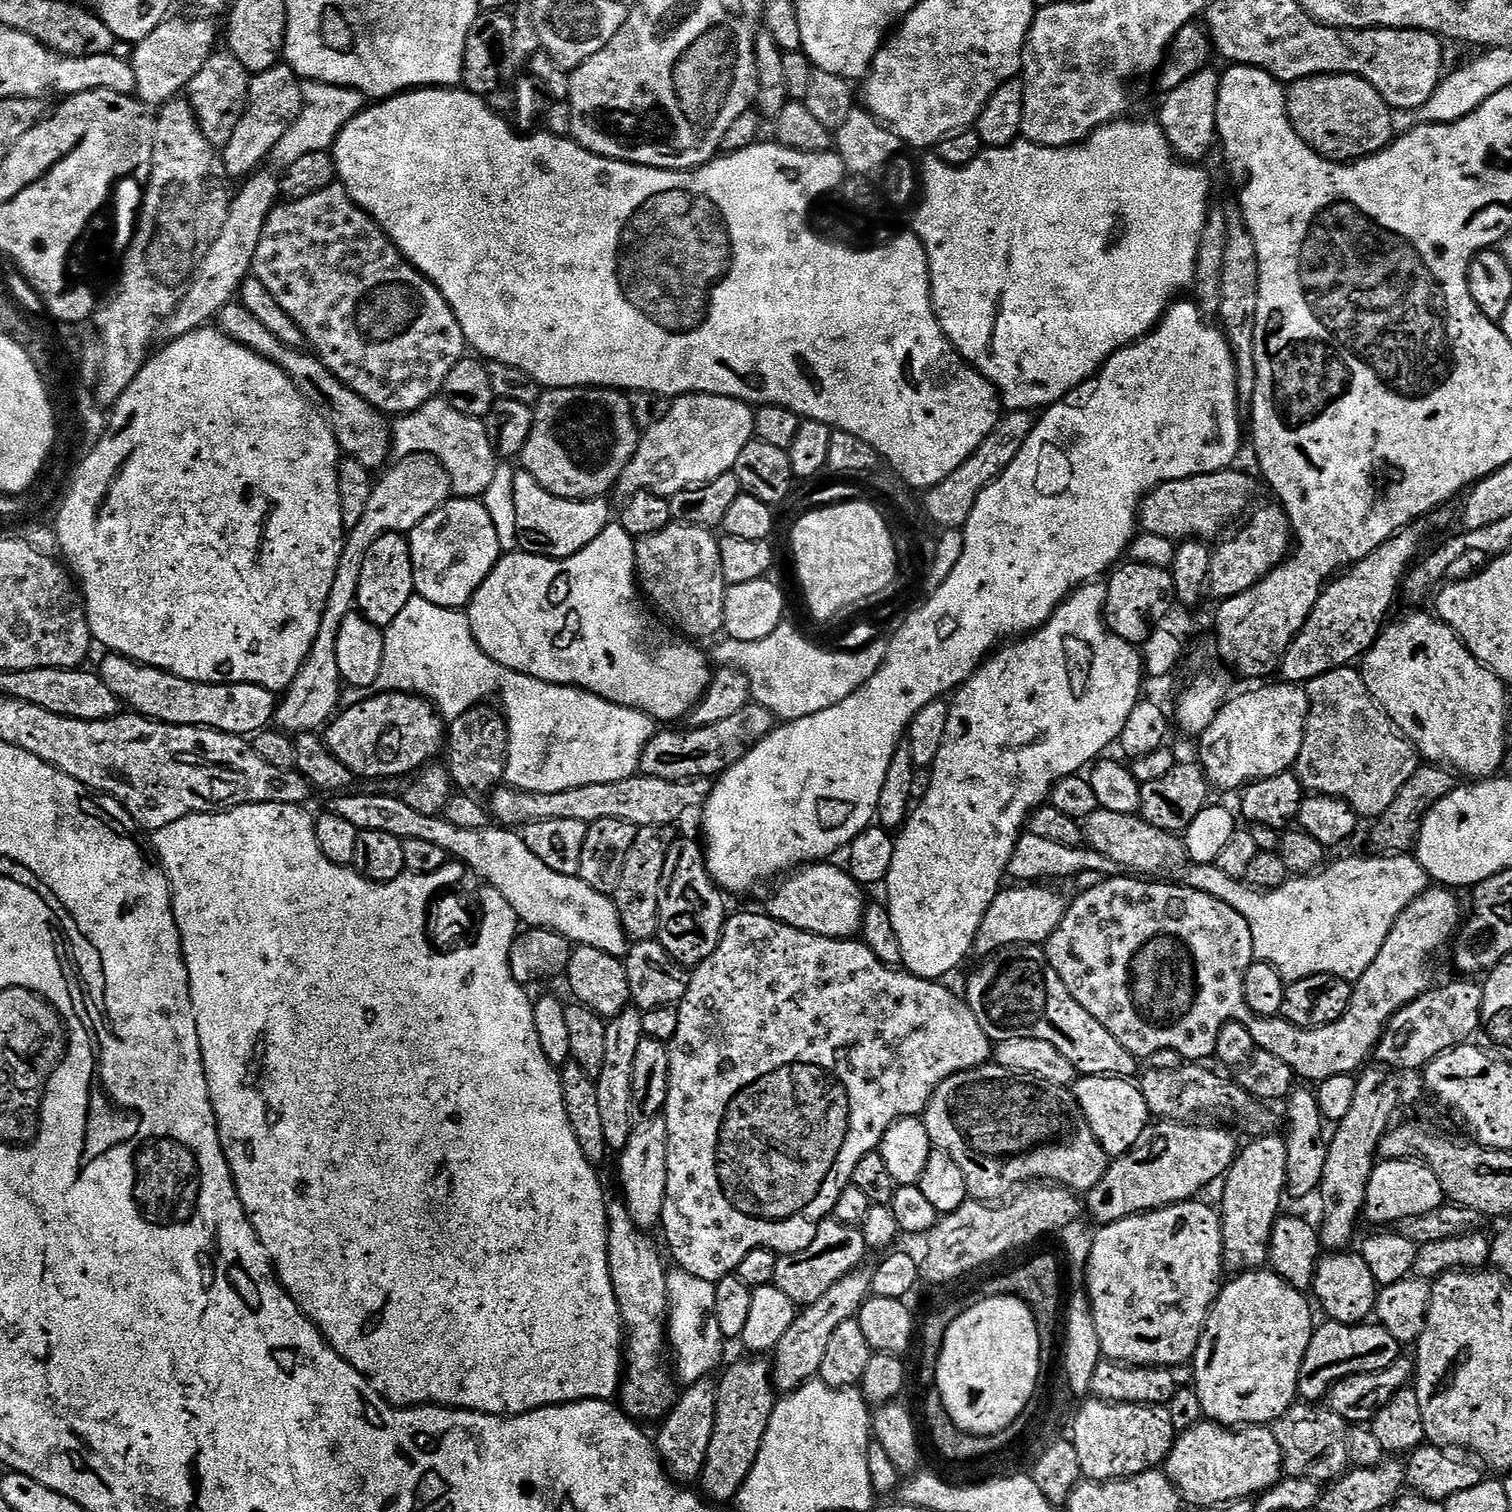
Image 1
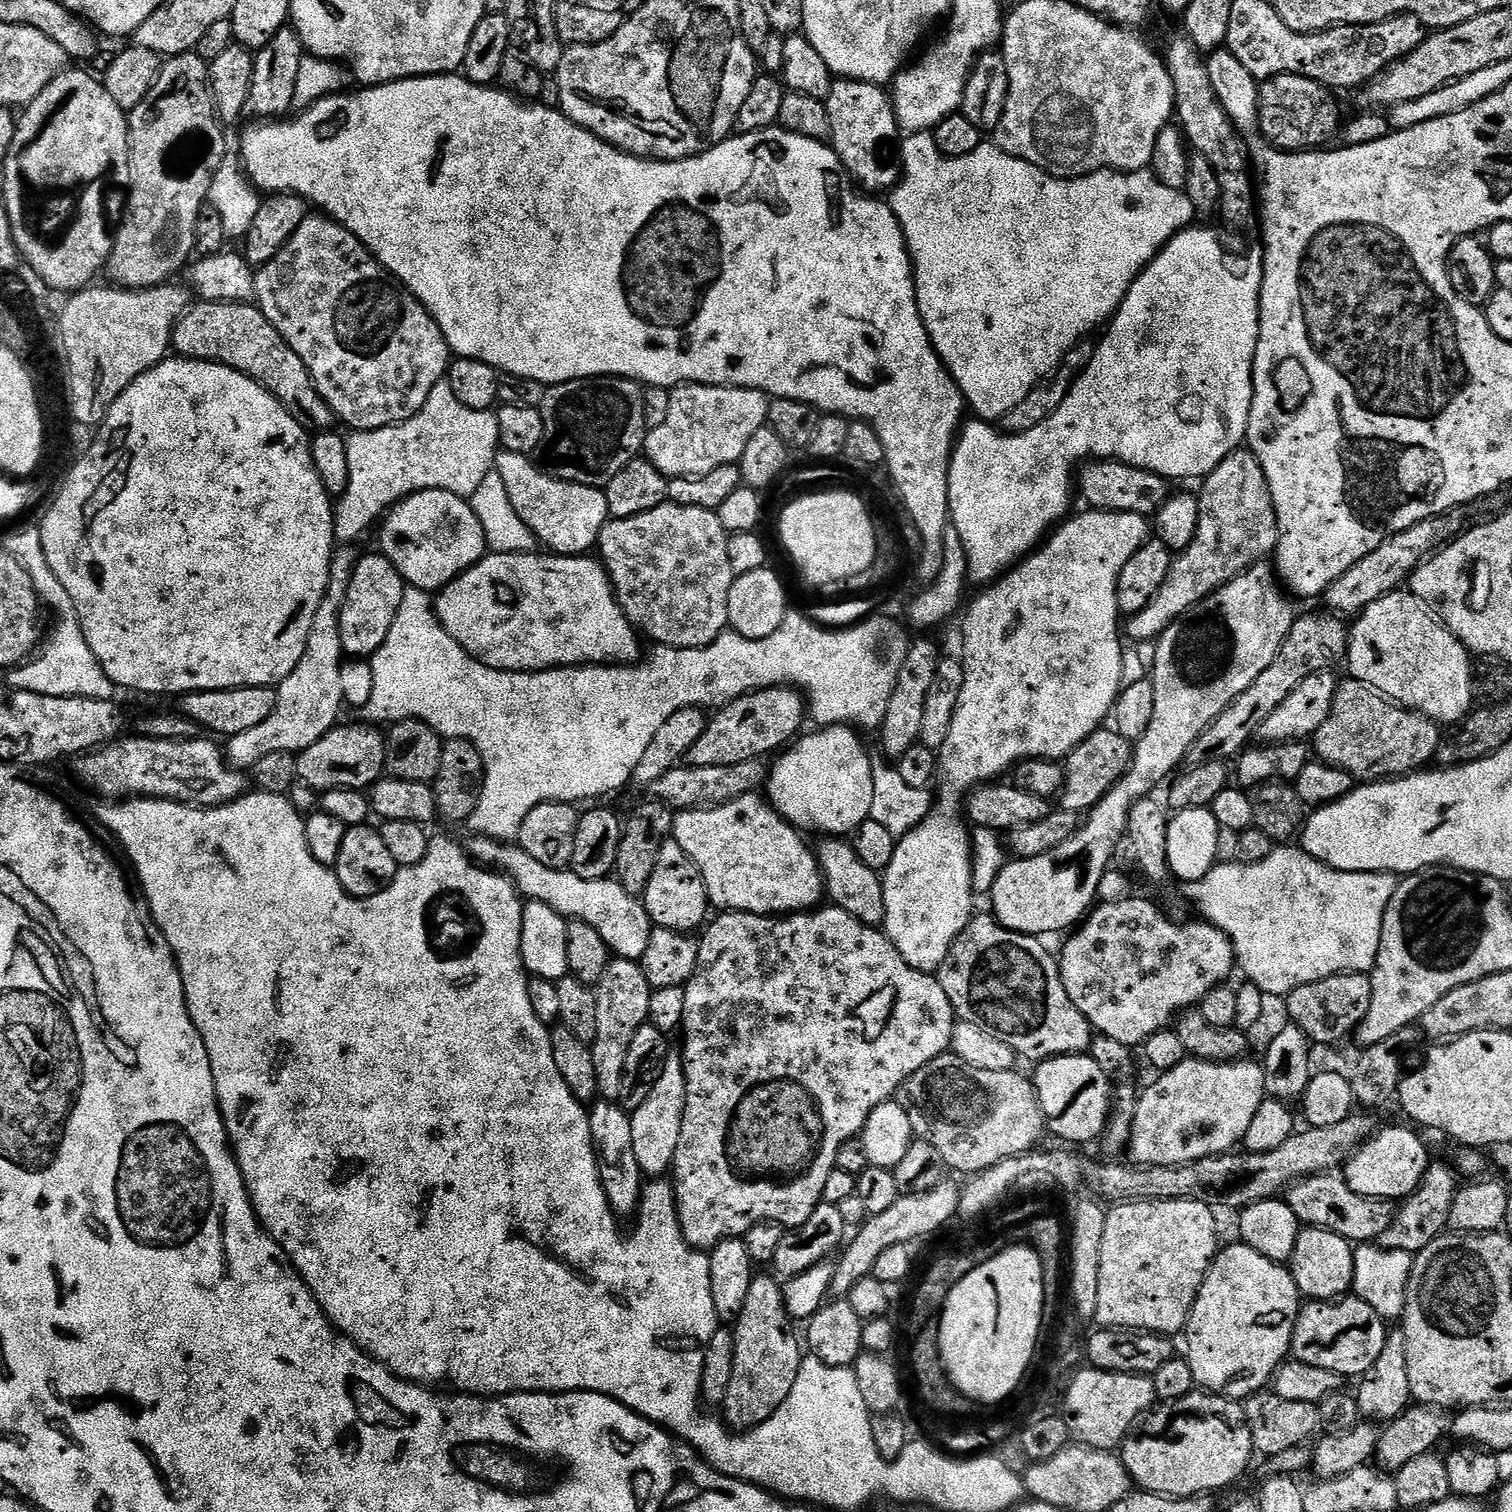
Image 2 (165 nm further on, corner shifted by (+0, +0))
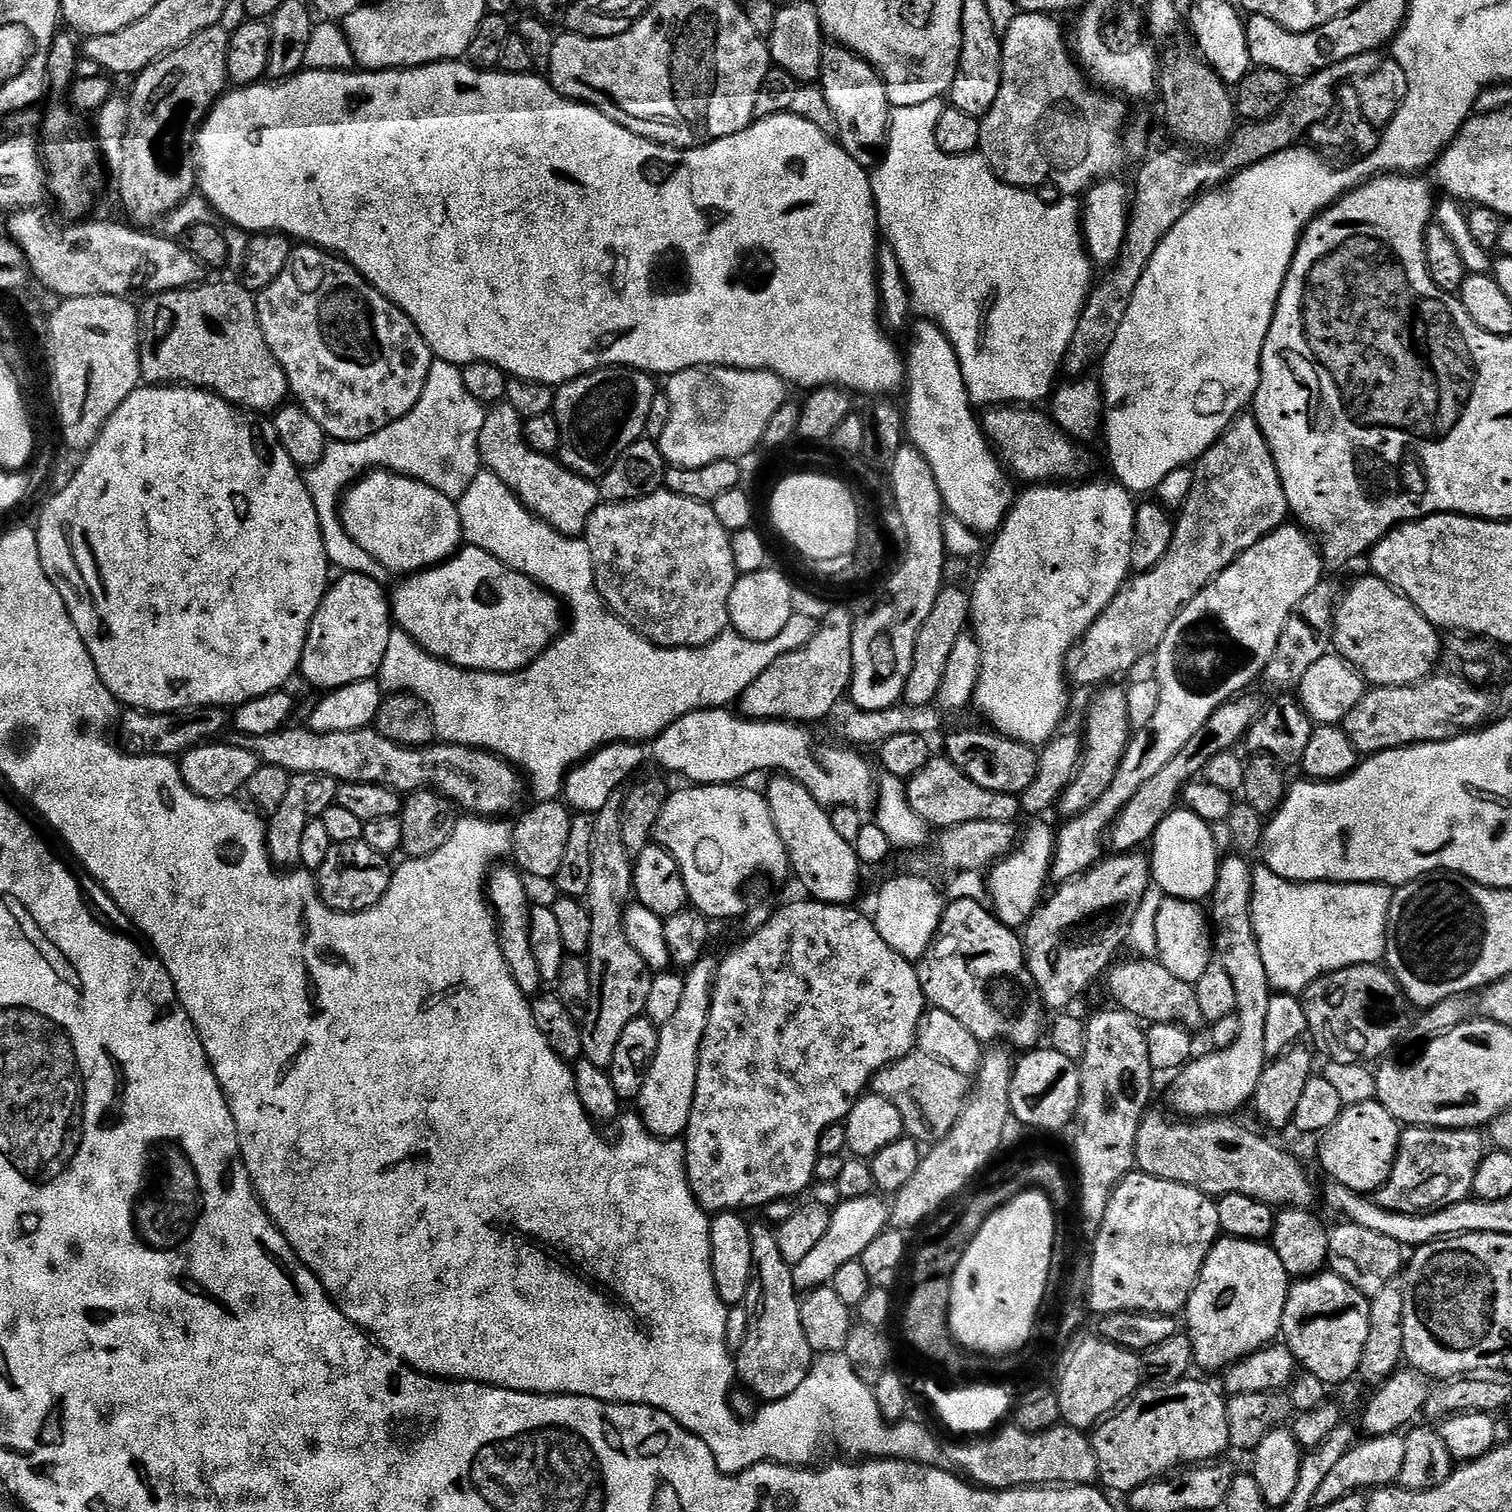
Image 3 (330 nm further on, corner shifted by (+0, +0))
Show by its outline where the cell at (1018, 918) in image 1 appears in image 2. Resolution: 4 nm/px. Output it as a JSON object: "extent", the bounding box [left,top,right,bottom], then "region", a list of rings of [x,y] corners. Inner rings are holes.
{"extent":[990,562,1298,938],"region":[[[1261,562],[1249,568],[1238,578],[1231,580],[1231,582],[1224,588],[1219,588],[1213,596],[1209,596],[1203,604],[1195,607],[1192,611],[1187,612],[1185,616],[1173,622],[1164,633],[1159,636],[1155,641],[1156,646],[1156,665],[1150,669],[1150,679],[1154,686],[1154,718],[1150,720],[1150,726],[1146,730],[1146,734],[1141,740],[1135,741],[1134,751],[1132,754],[1132,764],[1128,767],[1126,773],[1118,783],[1109,790],[1091,812],[1087,813],[1086,819],[1080,828],[1077,829],[1075,835],[1058,846],[1054,850],[1050,850],[1046,854],[1038,854],[1038,858],[1026,858],[1025,860],[1011,859],[998,874],[997,880],[993,884],[990,893],[990,900],[992,900],[992,908],[990,908],[991,915],[996,917],[998,923],[1004,928],[1010,929],[1012,932],[1021,932],[1023,936],[1035,936],[1037,938],[1044,938],[1047,932],[1064,932],[1075,929],[1091,913],[1094,905],[1097,903],[1098,884],[1100,883],[1105,871],[1110,868],[1113,863],[1112,855],[1116,852],[1116,843],[1119,840],[1125,839],[1128,831],[1128,819],[1130,818],[1131,808],[1134,807],[1138,801],[1146,799],[1153,795],[1156,787],[1163,782],[1167,781],[1185,763],[1188,752],[1194,746],[1194,742],[1209,728],[1214,721],[1218,718],[1218,714],[1222,714],[1222,710],[1226,710],[1226,706],[1230,706],[1230,702],[1234,702],[1234,698],[1238,698],[1238,694],[1242,694],[1242,690],[1246,690],[1246,686],[1250,686],[1250,682],[1254,682],[1254,678],[1258,678],[1258,674],[1262,674],[1262,670],[1266,670],[1266,666],[1270,666],[1270,662],[1274,662],[1274,658],[1278,654],[1278,650],[1282,646],[1282,642],[1286,642],[1286,638],[1290,634],[1292,624],[1296,621],[1298,612],[1297,609],[1292,609],[1293,601],[1282,591],[1281,585],[1277,583],[1278,577],[1267,563]]]}

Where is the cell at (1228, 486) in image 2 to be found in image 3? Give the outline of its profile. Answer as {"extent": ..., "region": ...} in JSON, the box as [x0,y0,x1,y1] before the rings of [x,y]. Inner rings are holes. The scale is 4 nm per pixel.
{"extent":[1066,415,1290,685],"region":[[[1255,415],[1237,416],[1216,439],[1214,446],[1210,446],[1210,450],[1206,450],[1206,454],[1200,457],[1194,468],[1194,486],[1190,486],[1190,494],[1186,502],[1180,505],[1178,515],[1174,520],[1172,541],[1170,550],[1166,550],[1166,558],[1162,558],[1158,566],[1135,573],[1125,580],[1110,604],[1102,610],[1100,617],[1069,652],[1066,672],[1073,685],[1103,685],[1111,681],[1108,680],[1111,676],[1120,676],[1123,672],[1130,671],[1143,656],[1151,657],[1162,638],[1166,638],[1166,630],[1170,630],[1174,618],[1178,618],[1181,610],[1208,583],[1218,578],[1218,574],[1225,572],[1239,556],[1246,554],[1250,546],[1266,538],[1276,528],[1284,527],[1290,516],[1286,494],[1278,478],[1278,466]]]}

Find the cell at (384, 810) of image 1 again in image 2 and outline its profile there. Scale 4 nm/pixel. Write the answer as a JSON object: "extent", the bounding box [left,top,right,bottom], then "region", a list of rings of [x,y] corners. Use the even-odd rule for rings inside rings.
{"extent":[466,834,654,962],"region":[[[479,834],[473,835],[471,838],[473,840],[466,844],[466,851],[473,861],[507,876],[515,883],[517,892],[525,901],[537,900],[548,904],[550,910],[554,910],[567,921],[581,920],[586,922],[586,926],[594,926],[594,930],[598,930],[598,934],[602,934],[602,942],[606,942],[609,953],[615,954],[619,959],[638,962],[642,958],[642,954],[646,954],[646,945],[650,942],[650,934],[654,927],[653,922],[643,903],[637,897],[630,895],[621,886],[619,880],[615,878],[603,880],[578,878],[578,874],[574,874],[571,870],[542,866],[542,862],[530,858],[530,854],[526,854],[526,850],[522,850],[519,843],[492,840],[489,836]]]}

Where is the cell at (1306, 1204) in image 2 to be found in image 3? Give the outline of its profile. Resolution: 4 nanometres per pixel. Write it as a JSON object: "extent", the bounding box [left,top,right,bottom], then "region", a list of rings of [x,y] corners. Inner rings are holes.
{"extent":[1136,1112,1313,1210],"region":[[[1145,1112],[1138,1126],[1136,1168],[1139,1171],[1166,1182],[1190,1186],[1213,1198],[1246,1194],[1246,1198],[1254,1198],[1276,1210],[1313,1207],[1312,1180],[1307,1170],[1266,1137],[1251,1132],[1236,1118],[1173,1118],[1164,1112]]]}

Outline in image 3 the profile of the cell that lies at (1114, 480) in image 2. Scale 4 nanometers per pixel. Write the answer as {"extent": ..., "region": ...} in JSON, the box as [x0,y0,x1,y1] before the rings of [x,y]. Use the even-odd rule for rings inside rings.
{"extent":[982,406,1092,482],"region":[[[992,406],[982,416],[982,429],[988,443],[994,449],[1000,463],[1013,477],[1028,480],[1024,482],[1084,482],[1092,472],[1092,456],[1084,449],[1083,443],[1077,442],[1068,433],[1056,425],[1047,411],[1035,412],[1032,406]]]}

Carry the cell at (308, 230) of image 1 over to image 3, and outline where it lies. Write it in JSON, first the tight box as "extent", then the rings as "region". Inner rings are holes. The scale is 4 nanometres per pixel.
{"extent":[256,244,434,440],"region":[[[314,244],[293,247],[282,274],[256,296],[256,309],[266,346],[284,368],[289,393],[332,440],[370,438],[370,434],[378,434],[390,422],[410,414],[422,398],[434,359],[426,338],[402,309],[333,252]]]}

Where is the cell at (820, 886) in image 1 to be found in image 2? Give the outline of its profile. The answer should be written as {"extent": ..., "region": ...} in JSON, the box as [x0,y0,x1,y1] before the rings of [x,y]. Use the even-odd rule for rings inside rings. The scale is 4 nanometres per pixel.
{"extent":[671,794,825,917],"region":[[[760,794],[743,796],[737,800],[731,800],[730,802],[717,806],[677,811],[672,822],[671,835],[671,839],[675,840],[678,846],[682,846],[682,850],[686,850],[686,854],[692,859],[694,866],[698,866],[698,870],[702,874],[702,882],[708,891],[709,905],[711,905],[713,909],[726,912],[749,912],[750,914],[758,914],[759,916],[774,917],[779,917],[781,914],[803,914],[815,909],[817,905],[825,899],[824,875],[820,873],[820,862],[816,858],[815,851],[813,851],[811,847],[808,849],[808,844],[803,838],[805,839],[787,820],[782,819],[782,817],[776,813],[776,809]]]}

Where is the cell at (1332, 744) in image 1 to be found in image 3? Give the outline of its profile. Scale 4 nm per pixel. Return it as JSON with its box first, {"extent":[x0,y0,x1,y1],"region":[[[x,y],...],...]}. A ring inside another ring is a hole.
{"extent":[1343,674,1494,754],"region":[[[1433,674],[1418,684],[1401,688],[1377,688],[1365,691],[1362,702],[1346,714],[1343,729],[1361,754],[1408,748],[1411,744],[1433,744],[1476,730],[1494,712],[1494,700],[1483,687],[1470,684],[1451,674]]]}

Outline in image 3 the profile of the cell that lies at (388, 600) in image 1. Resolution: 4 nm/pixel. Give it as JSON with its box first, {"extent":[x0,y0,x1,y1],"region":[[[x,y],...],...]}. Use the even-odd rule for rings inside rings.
{"extent":[299,572,394,690],"region":[[[345,572],[341,580],[331,585],[328,593],[318,606],[318,614],[310,622],[310,630],[306,638],[304,653],[300,659],[299,675],[304,675],[308,684],[323,690],[333,690],[350,686],[354,682],[371,680],[377,675],[382,666],[382,658],[386,658],[386,646],[390,646],[390,634],[394,631],[392,606],[389,593],[384,593],[385,585],[374,578],[366,578],[366,574]]]}

